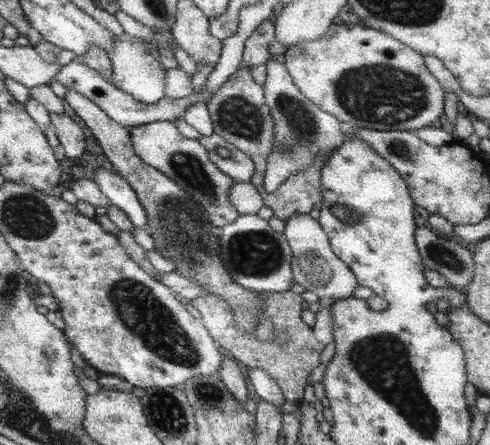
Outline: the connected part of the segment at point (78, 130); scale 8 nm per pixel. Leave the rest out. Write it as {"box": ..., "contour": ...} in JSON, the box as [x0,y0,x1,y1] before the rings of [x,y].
{"box":[50,114,88,158],"contour":[[[50,114],[52,123],[60,139],[60,143],[65,147],[65,154],[69,158],[82,158],[88,148],[88,136],[84,134],[84,128],[68,114]]]}

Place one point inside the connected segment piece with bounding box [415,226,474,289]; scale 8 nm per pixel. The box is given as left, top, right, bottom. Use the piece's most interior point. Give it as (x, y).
(455, 263)

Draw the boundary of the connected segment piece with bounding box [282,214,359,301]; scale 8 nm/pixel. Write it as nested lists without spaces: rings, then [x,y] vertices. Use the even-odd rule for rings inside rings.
[[[294,214],[286,221],[286,227],[282,233],[288,239],[292,249],[294,280],[306,291],[319,295],[320,299],[328,297],[339,301],[354,297],[354,290],[358,288],[359,279],[355,277],[351,267],[335,254],[330,236],[326,236],[326,231],[322,230],[322,227],[314,218],[306,214]]]

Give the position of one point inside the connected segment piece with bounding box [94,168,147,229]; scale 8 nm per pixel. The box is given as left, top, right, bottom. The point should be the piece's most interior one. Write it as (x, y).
(115, 185)

